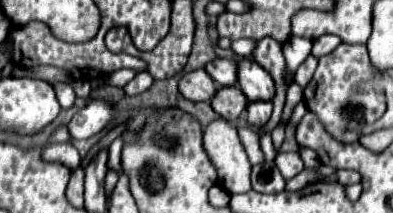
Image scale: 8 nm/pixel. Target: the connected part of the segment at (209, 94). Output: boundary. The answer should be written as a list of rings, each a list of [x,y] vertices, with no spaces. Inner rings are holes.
[[[193,70],[185,74],[179,82],[179,92],[189,100],[211,100],[217,92],[215,80],[205,70]]]

